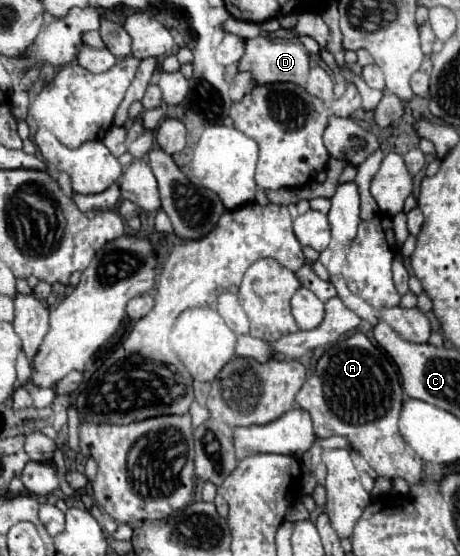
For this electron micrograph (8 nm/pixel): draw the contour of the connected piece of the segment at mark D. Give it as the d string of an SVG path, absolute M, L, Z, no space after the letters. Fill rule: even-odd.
M253 37L245 41L245 53L239 59L237 65L239 71L249 71L255 79L257 85L267 85L267 83L295 83L295 85L305 85L307 75L309 75L309 55L305 47L297 41L269 41L263 37Z

